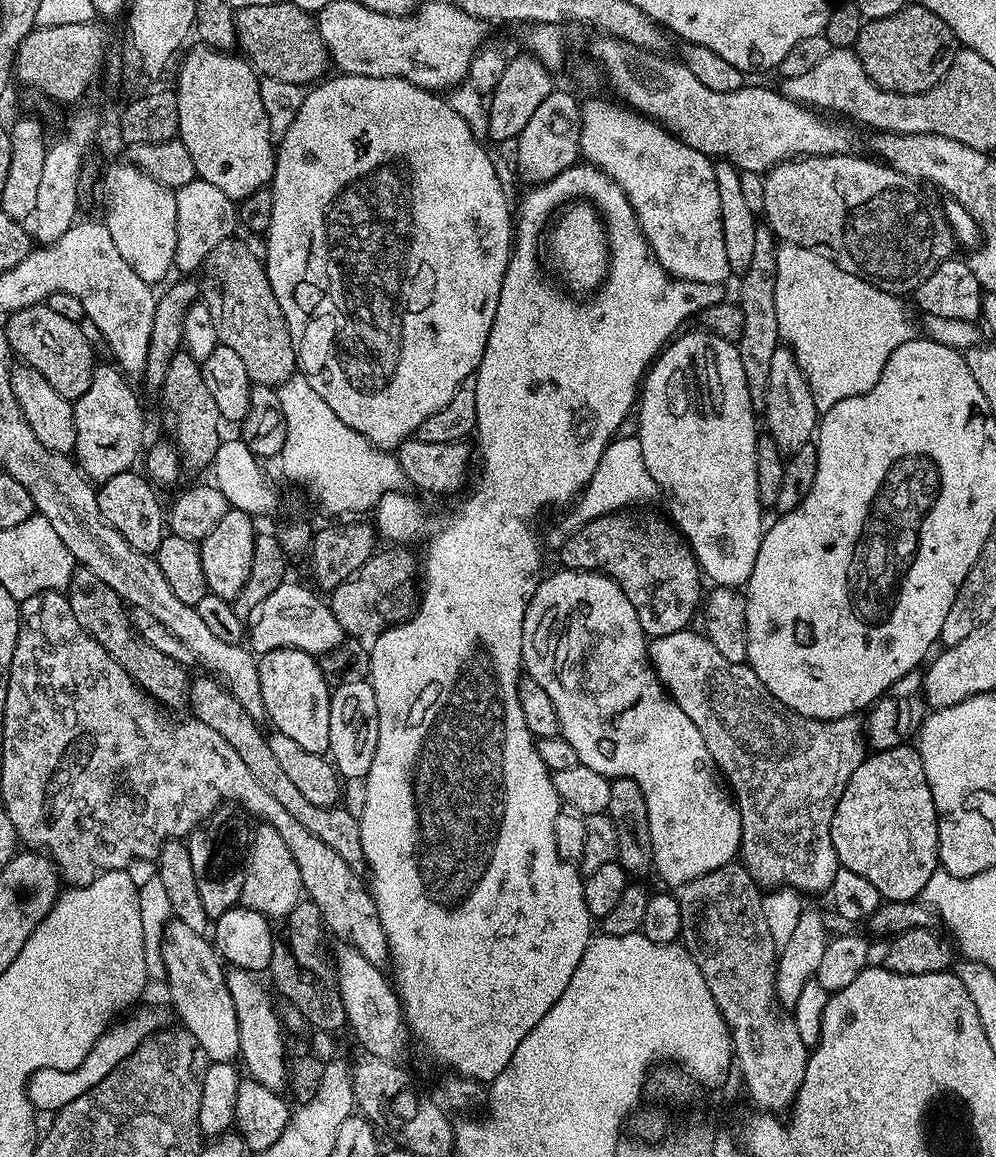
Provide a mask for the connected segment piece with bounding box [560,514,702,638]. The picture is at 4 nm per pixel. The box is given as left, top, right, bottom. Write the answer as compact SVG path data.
M628 514L599 516L569 531L560 548L560 560L564 563L561 565L565 569L603 572L619 586L622 594L630 598L630 606L640 616L640 625L648 638L685 631L702 604L700 565L680 532L665 524L656 520L639 524Z

